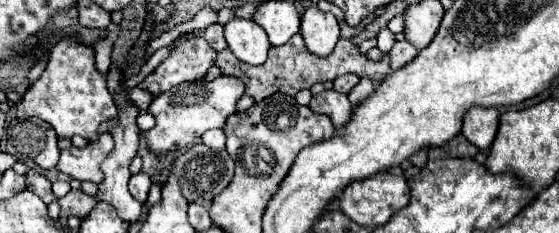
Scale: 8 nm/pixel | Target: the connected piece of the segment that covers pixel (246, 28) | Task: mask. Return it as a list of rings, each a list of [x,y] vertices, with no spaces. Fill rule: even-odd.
[[[231,18],[225,24],[225,40],[229,50],[245,64],[259,66],[267,60],[267,52],[271,48],[267,34],[253,20]]]

